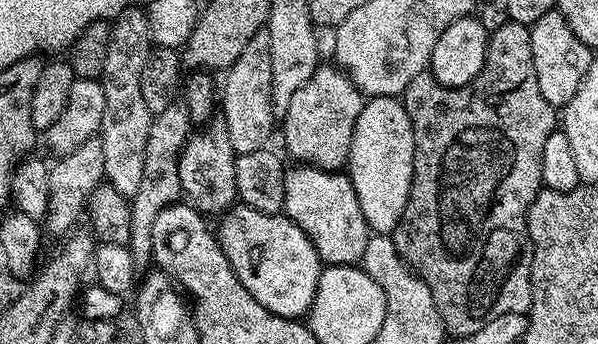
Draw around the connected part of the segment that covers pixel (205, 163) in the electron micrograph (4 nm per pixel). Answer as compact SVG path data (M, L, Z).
M214 116L208 123L190 132L179 155L179 183L184 200L202 215L220 215L232 209L238 200L235 187L236 162L224 116Z

